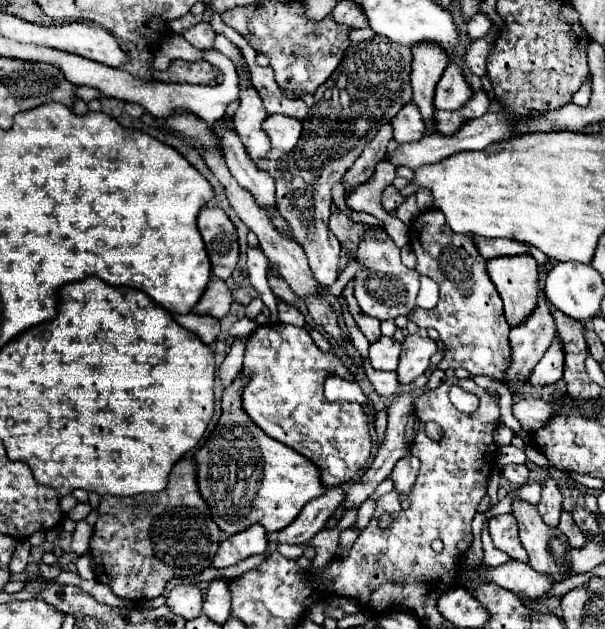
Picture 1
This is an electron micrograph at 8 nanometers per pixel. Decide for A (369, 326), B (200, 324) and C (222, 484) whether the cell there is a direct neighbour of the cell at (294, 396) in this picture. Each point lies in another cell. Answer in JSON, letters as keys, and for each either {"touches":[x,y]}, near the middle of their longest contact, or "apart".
{"A":"apart","B":"apart","C":{"touches":[275,438]}}

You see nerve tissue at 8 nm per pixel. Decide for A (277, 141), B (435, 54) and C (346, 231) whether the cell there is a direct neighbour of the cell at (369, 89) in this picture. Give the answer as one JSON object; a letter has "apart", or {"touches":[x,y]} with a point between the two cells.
{"A":{"touches":[292,148]},"B":{"touches":[409,75]},"C":{"touches":[335,235]}}

